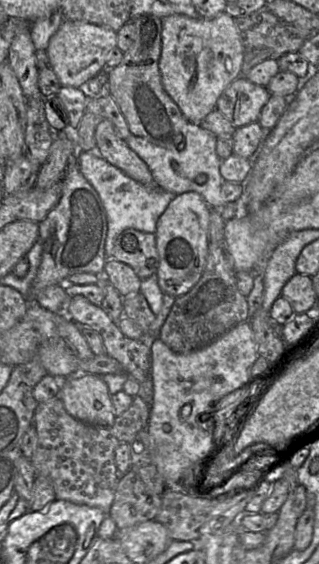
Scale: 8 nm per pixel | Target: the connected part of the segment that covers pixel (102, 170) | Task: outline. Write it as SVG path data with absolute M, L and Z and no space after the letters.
M97 152L78 154L79 170L95 189L106 214L107 231L104 242L106 259L111 258L117 236L127 228L142 232L156 232L157 221L169 203L177 196L161 187L143 185L108 163Z

